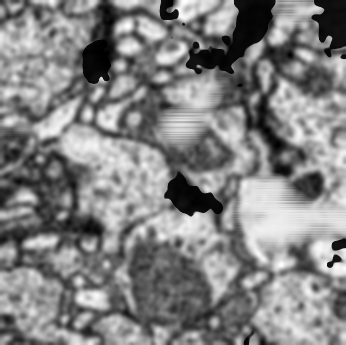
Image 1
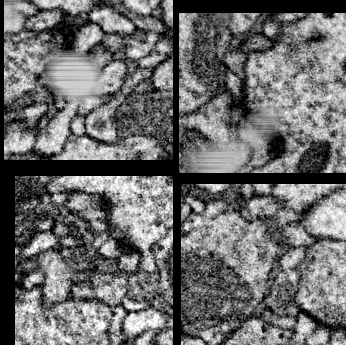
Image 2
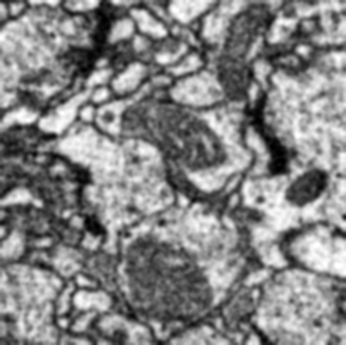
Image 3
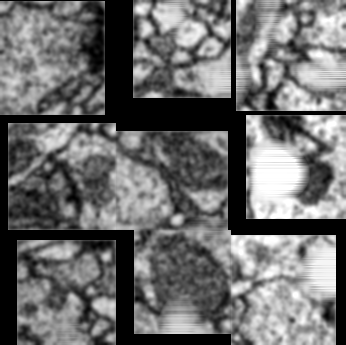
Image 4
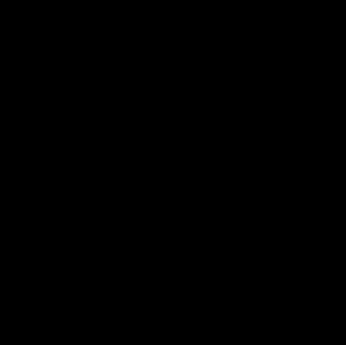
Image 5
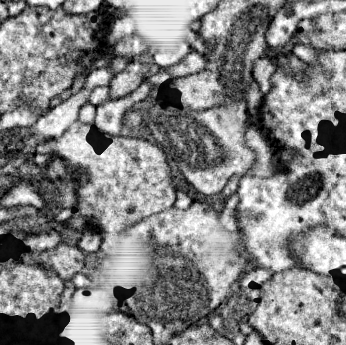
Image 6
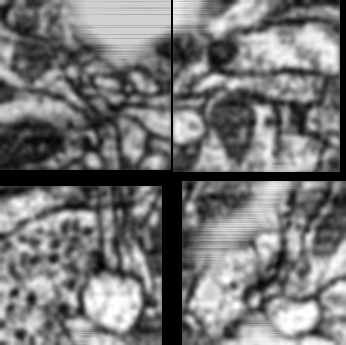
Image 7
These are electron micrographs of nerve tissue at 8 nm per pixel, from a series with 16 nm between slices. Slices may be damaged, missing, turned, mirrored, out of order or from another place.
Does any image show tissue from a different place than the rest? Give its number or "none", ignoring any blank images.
7

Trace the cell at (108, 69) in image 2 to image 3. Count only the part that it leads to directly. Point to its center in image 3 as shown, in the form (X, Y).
(126, 82)

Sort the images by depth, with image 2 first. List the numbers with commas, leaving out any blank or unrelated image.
2, 3, 6, 1, 4

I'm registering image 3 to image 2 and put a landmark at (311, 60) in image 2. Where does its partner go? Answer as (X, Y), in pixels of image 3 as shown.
(334, 88)

